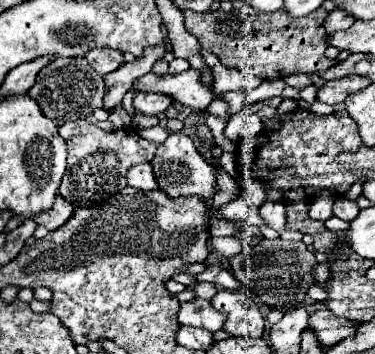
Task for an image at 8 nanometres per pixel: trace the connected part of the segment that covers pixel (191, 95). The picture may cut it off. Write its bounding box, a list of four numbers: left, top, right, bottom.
[132,68,212,110]

